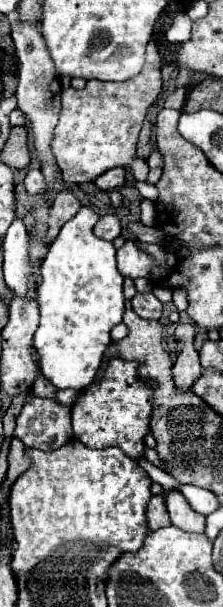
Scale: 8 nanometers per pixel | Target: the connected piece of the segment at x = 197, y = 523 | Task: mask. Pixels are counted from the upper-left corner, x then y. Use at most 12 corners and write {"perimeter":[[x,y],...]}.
{"perimeter":[[180,490],[166,492],[170,520],[184,532],[204,534],[206,516]]}

